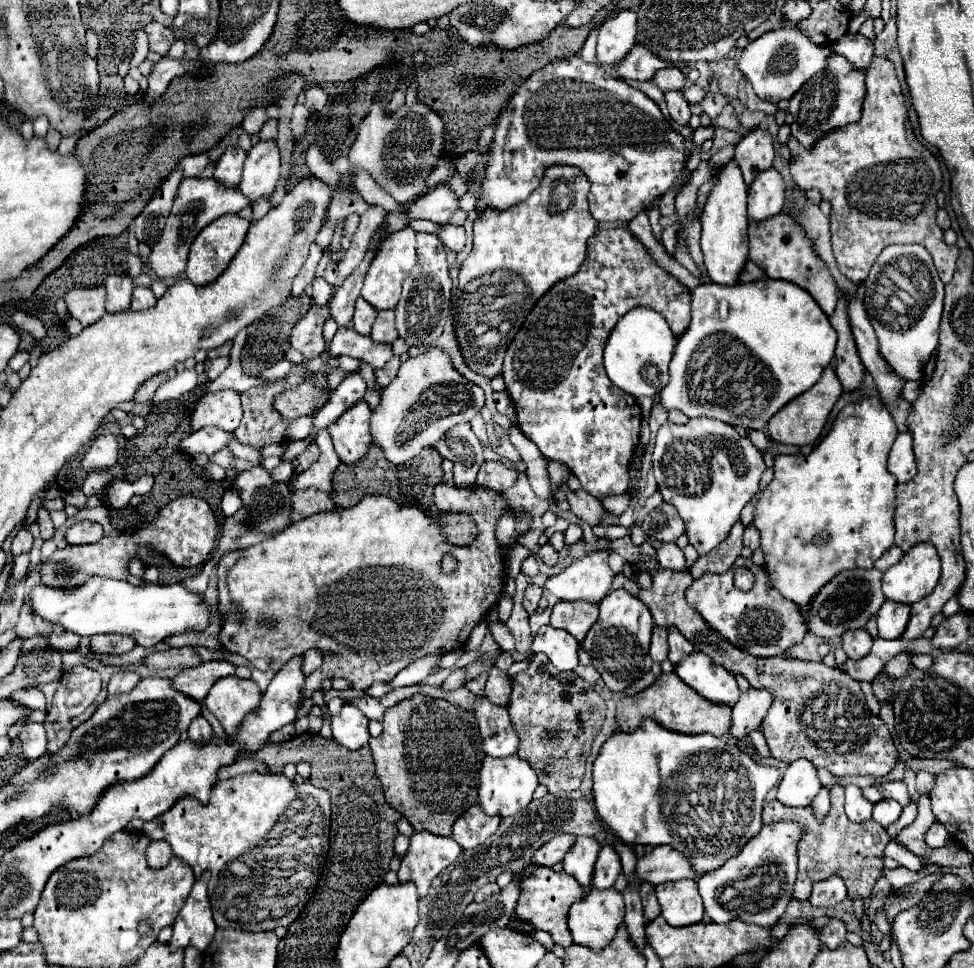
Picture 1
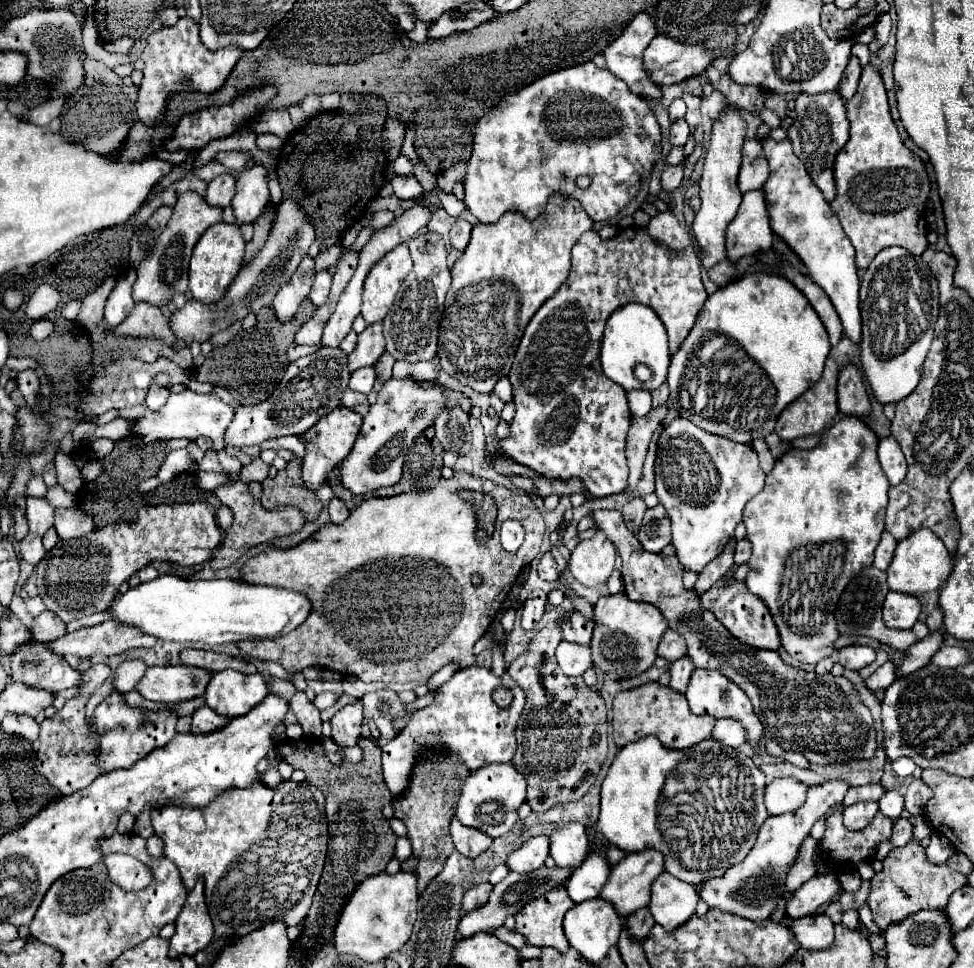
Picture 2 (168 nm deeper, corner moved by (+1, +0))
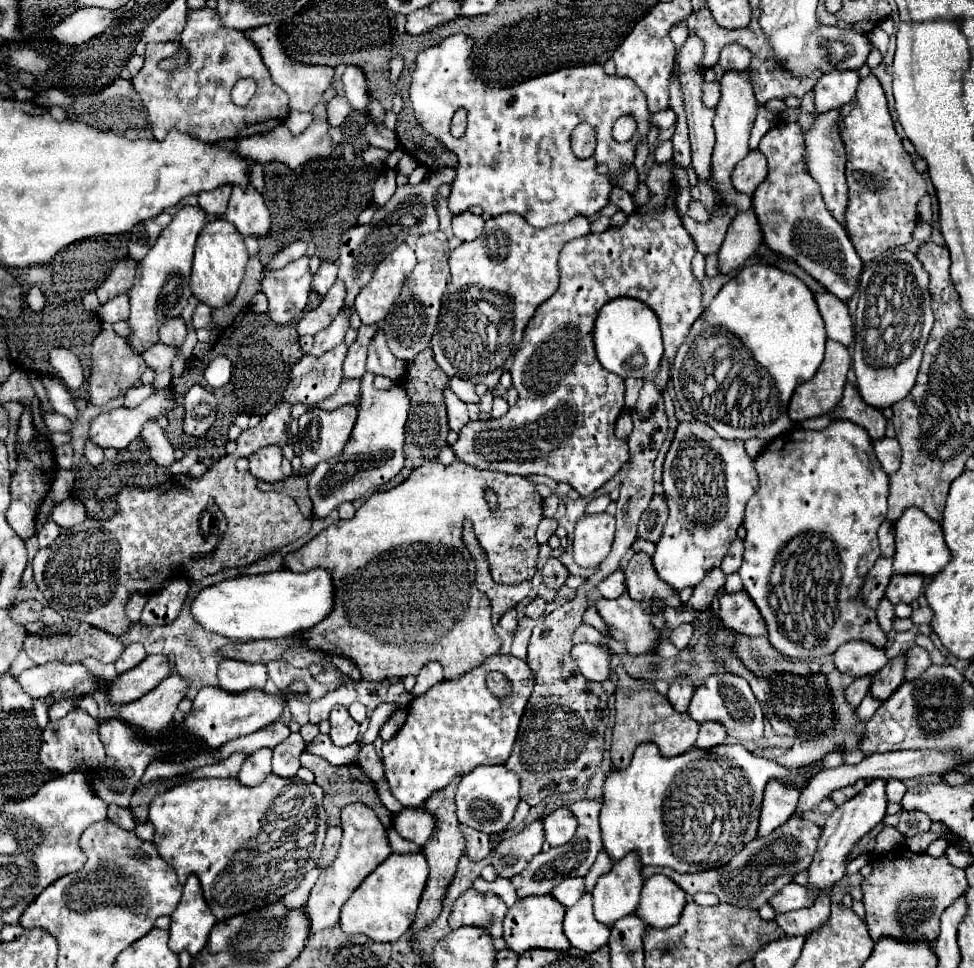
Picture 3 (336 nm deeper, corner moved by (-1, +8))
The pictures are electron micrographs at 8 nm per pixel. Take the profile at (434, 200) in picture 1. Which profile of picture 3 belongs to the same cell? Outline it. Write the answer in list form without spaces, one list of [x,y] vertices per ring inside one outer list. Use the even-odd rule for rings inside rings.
[[[343,306],[339,310],[339,314],[333,318],[333,322],[315,336],[315,344],[313,344],[313,350],[311,350],[313,356],[321,356],[323,352],[327,352],[327,350],[331,350],[331,348],[335,348],[335,346],[339,346],[343,342],[345,332],[349,328],[351,312],[353,312],[353,308]]]

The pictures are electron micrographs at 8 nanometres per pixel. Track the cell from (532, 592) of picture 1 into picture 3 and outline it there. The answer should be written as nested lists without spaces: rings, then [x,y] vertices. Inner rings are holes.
[[[533,598],[529,604],[527,604],[527,608],[525,608],[525,614],[529,616],[529,618],[539,618],[539,616],[543,616],[543,612],[545,612],[545,600],[543,598]]]

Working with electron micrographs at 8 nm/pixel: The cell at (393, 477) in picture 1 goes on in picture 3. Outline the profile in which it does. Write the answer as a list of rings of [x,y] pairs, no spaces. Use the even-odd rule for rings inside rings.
[[[425,348],[417,358],[413,358],[407,364],[407,372],[403,380],[399,382],[409,390],[411,396],[411,416],[407,418],[407,446],[405,446],[405,466],[397,474],[397,484],[405,480],[415,468],[419,468],[427,458],[437,460],[439,450],[447,446],[447,414],[445,414],[445,402],[443,402],[443,388],[447,388],[447,376],[445,372],[435,364],[431,348]]]

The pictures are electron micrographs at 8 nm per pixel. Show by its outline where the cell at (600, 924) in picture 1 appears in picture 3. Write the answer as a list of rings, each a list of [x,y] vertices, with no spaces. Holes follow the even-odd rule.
[[[587,892],[575,906],[567,908],[565,922],[563,922],[565,936],[569,938],[573,948],[583,952],[595,952],[607,944],[611,928],[601,924],[593,916],[593,896]]]

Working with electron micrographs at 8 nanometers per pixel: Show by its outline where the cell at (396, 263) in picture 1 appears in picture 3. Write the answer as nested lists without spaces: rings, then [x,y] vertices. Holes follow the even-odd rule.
[[[403,242],[375,268],[371,282],[355,298],[355,312],[363,324],[381,322],[397,300],[405,278],[415,268],[415,252]]]

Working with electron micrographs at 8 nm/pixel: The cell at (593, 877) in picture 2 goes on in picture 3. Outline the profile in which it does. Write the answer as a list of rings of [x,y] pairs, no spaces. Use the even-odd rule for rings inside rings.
[[[571,876],[567,880],[563,880],[563,884],[559,884],[559,888],[553,888],[553,896],[565,906],[571,908],[573,904],[577,904],[577,900],[583,896],[585,892],[585,878],[581,876]]]

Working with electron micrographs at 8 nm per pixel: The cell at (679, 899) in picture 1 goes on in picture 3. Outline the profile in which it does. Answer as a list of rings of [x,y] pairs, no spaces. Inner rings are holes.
[[[665,874],[645,880],[639,908],[635,910],[651,928],[669,928],[677,924],[687,904],[687,894]]]

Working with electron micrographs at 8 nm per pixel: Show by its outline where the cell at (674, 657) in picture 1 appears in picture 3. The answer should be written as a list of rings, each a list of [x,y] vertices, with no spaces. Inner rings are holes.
[[[679,674],[671,686],[669,686],[669,692],[667,692],[667,698],[669,702],[679,710],[679,712],[685,712],[687,710],[687,704],[691,702],[691,696],[693,696],[693,684],[689,680],[687,674]]]

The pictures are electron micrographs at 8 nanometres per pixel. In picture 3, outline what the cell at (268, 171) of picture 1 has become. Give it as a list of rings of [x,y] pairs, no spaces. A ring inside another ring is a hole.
[[[253,184],[247,188],[233,186],[233,194],[229,200],[229,208],[225,212],[225,218],[235,224],[235,228],[247,236],[261,236],[269,230],[269,210],[263,202],[263,196],[255,190]]]

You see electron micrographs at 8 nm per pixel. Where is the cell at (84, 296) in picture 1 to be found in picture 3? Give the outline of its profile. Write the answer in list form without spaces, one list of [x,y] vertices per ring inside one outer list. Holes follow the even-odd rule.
[[[125,258],[121,262],[117,262],[117,266],[113,268],[113,272],[109,274],[109,278],[97,288],[97,298],[101,304],[105,304],[109,298],[129,292],[131,288],[131,280],[135,278],[135,260]]]

